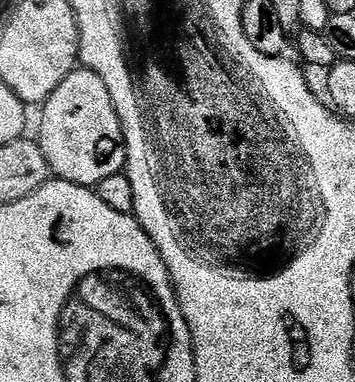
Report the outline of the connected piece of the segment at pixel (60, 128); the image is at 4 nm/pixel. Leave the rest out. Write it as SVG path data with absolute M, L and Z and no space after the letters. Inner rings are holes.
M78 67L56 90L45 99L40 113L40 134L38 140L42 147L42 155L46 155L46 163L53 178L69 181L75 185L95 187L112 175L125 172L128 164L128 152L124 146L122 123L118 119L118 111L114 107L114 99L110 99L110 91L106 91L106 83L94 75L94 71Z

